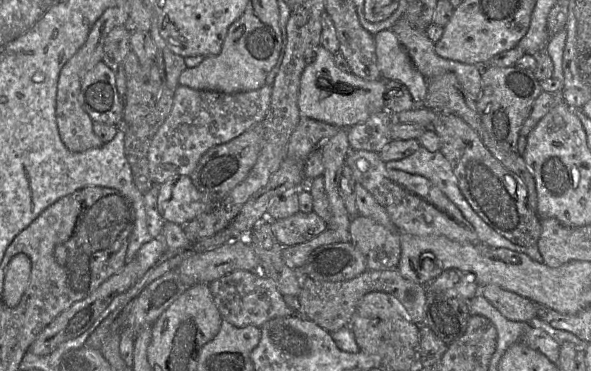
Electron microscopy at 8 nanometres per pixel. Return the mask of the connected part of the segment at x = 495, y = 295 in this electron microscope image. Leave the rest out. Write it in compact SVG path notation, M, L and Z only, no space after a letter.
M489 284L479 286L479 294L508 320L530 322L536 318L536 304L516 293Z

